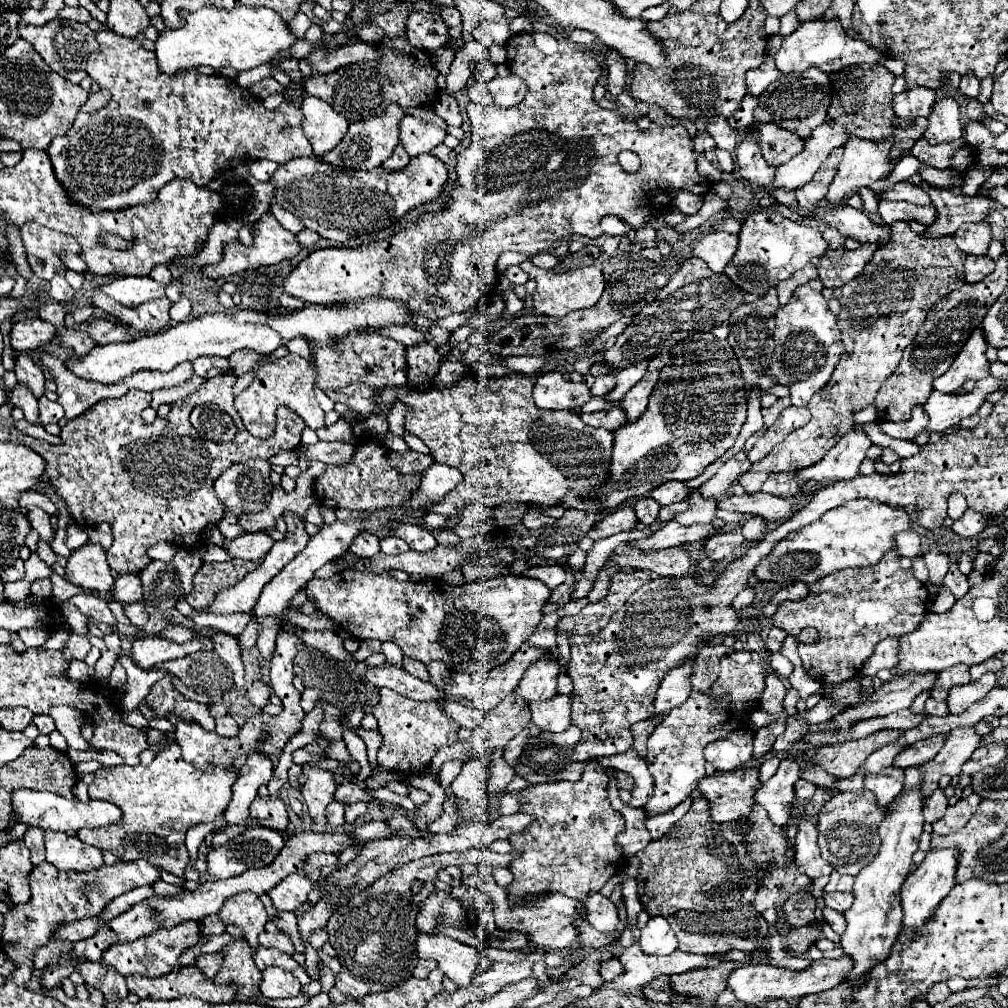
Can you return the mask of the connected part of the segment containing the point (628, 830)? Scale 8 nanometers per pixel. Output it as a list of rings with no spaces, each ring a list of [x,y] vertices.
[[[609,791],[609,799],[611,805],[625,817],[625,831],[621,831],[621,835],[617,835],[617,843],[623,849],[623,855],[631,857],[635,853],[639,853],[641,849],[647,847],[647,843],[651,841],[651,835],[645,827],[645,813],[643,809],[633,809],[629,805],[625,805],[619,795],[615,791]]]

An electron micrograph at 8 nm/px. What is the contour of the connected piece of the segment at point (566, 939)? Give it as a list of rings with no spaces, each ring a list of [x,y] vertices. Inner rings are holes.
[[[477,873],[475,885],[477,885],[479,891],[483,891],[493,901],[493,907],[495,907],[495,925],[497,927],[501,927],[505,931],[527,933],[527,935],[531,935],[531,941],[535,941],[537,945],[541,945],[545,949],[565,949],[565,947],[569,947],[579,937],[575,921],[581,919],[581,915],[579,915],[581,903],[577,899],[569,899],[565,895],[547,895],[547,897],[535,901],[535,905],[525,905],[525,907],[511,909],[507,905],[505,889],[499,887],[493,881],[493,877],[483,877],[481,873]]]

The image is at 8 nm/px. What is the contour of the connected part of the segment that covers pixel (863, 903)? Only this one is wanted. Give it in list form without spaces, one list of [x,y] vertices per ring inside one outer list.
[[[903,791],[897,795],[897,799],[891,801],[889,805],[889,815],[883,819],[879,827],[879,837],[881,837],[881,847],[873,863],[869,863],[861,873],[855,877],[855,887],[853,887],[853,907],[847,909],[843,915],[847,919],[847,929],[841,935],[841,947],[843,953],[849,955],[855,961],[855,967],[847,973],[847,979],[861,979],[867,975],[867,971],[877,965],[879,961],[887,959],[899,929],[901,929],[901,899],[899,891],[909,875],[911,869],[911,855],[919,849],[919,835],[923,833],[923,801],[919,791]]]

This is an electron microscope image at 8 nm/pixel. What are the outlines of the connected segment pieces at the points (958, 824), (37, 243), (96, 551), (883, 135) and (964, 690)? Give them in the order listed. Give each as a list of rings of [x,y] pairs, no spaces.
[[[971,793],[969,797],[963,797],[959,799],[955,805],[949,805],[945,815],[933,823],[933,831],[941,833],[941,835],[947,835],[947,833],[953,833],[953,831],[959,831],[961,827],[965,827],[965,823],[971,819],[973,811],[977,811],[979,803],[981,803],[981,795],[977,793]]]
[[[25,223],[21,227],[27,261],[39,279],[51,279],[55,273],[63,273],[65,265],[59,259],[61,251],[77,253],[81,247],[73,237],[45,229],[37,223]]]
[[[85,543],[83,547],[71,551],[65,573],[71,583],[87,589],[105,593],[113,587],[113,575],[107,563],[107,553],[99,543]]]
[[[859,65],[859,67],[843,67],[841,71],[835,71],[829,75],[833,83],[833,103],[829,105],[827,123],[841,123],[845,127],[845,133],[849,137],[859,137],[867,141],[883,141],[893,139],[891,147],[891,159],[901,159],[903,151],[911,149],[915,141],[925,133],[927,119],[915,119],[911,125],[895,125],[897,115],[893,111],[893,93],[891,85],[895,81],[895,75],[885,69],[883,65]]]
[[[985,673],[981,679],[971,681],[967,685],[955,685],[949,691],[947,703],[949,703],[949,713],[963,713],[967,707],[983,699],[993,687],[997,687],[997,675],[995,673]]]

